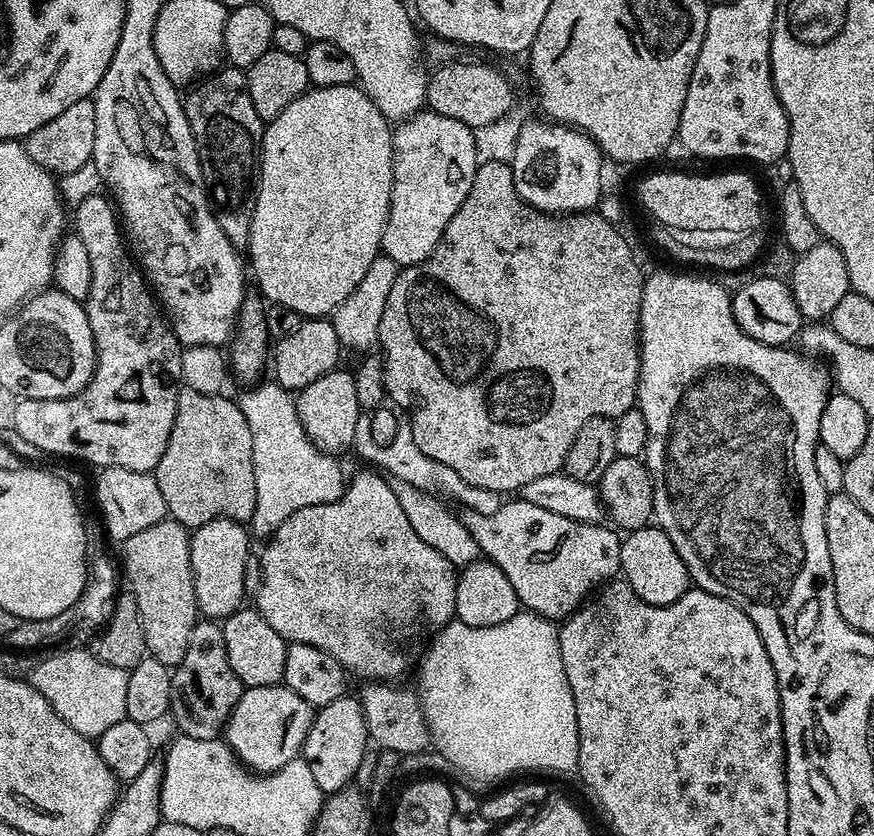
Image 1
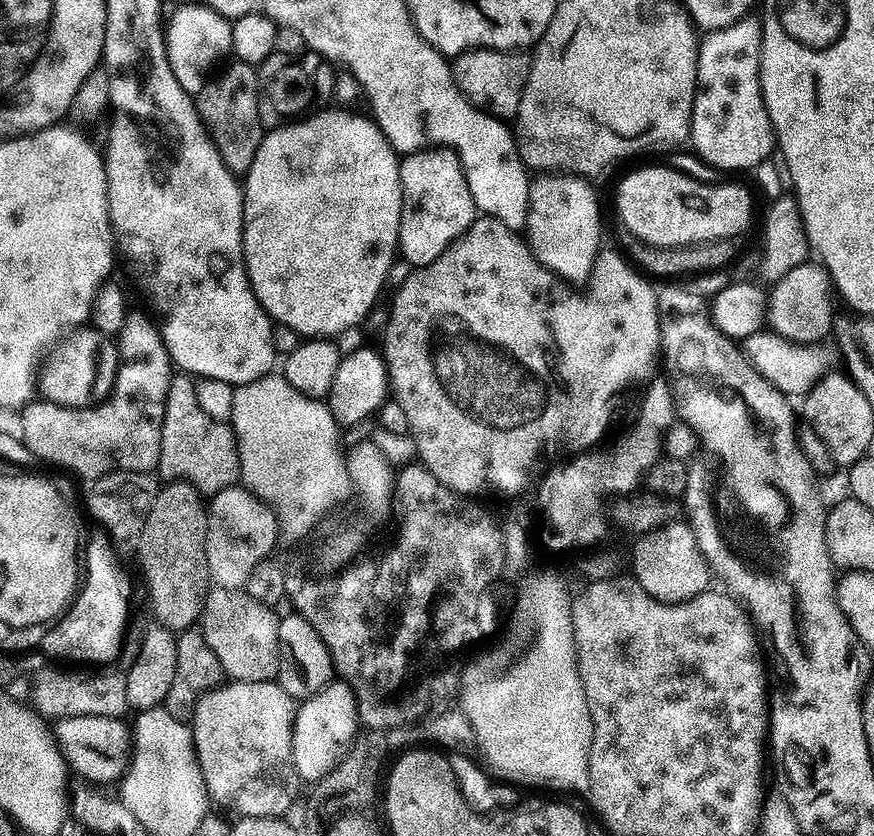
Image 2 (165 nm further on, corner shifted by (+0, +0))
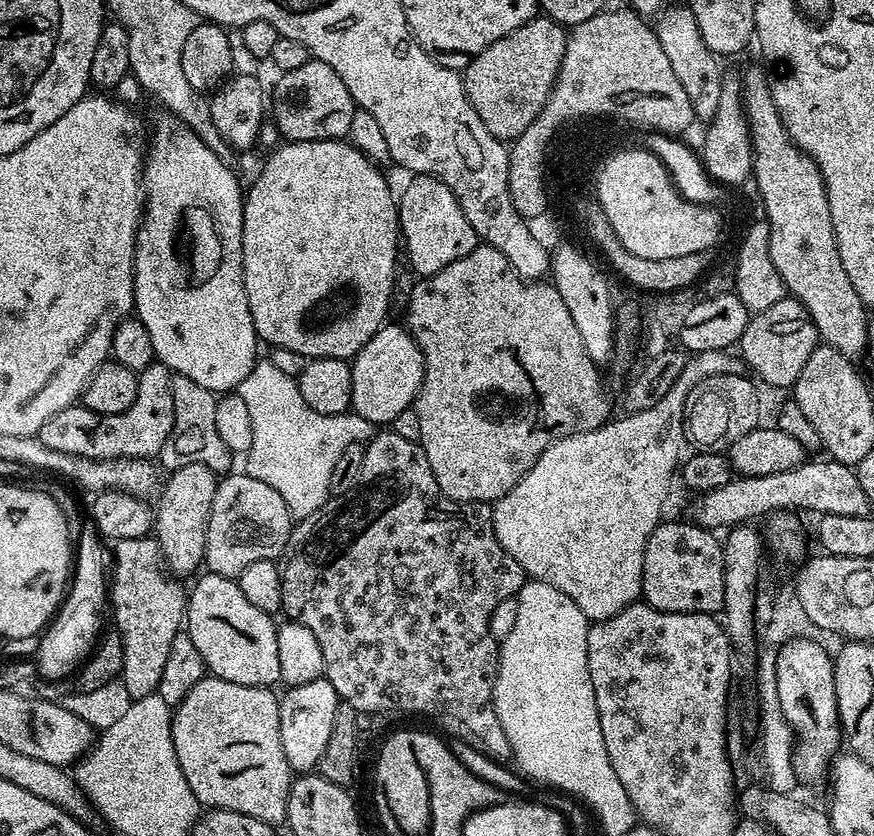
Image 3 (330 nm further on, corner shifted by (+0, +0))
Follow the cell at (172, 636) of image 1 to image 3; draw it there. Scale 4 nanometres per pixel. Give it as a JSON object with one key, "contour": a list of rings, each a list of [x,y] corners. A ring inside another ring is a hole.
{"contour":[[[187,464],[181,468],[171,469],[172,476],[163,481],[158,492],[160,505],[154,508],[154,539],[160,544],[160,555],[164,558],[164,563],[169,573],[177,577],[185,578],[196,567],[201,567],[204,558],[204,547],[206,546],[206,530],[208,529],[208,515],[214,502],[214,494],[218,483],[217,473],[210,470],[210,466],[201,464]]]}

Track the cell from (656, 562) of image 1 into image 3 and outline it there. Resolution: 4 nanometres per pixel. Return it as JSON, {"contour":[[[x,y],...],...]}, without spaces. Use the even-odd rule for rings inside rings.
{"contour":[[[661,522],[660,525],[652,531],[650,538],[646,542],[644,551],[644,561],[642,562],[642,582],[640,591],[642,593],[643,603],[648,604],[651,608],[657,608],[659,612],[677,612],[678,614],[694,614],[695,612],[719,613],[723,609],[723,590],[725,589],[725,579],[723,577],[723,550],[721,541],[715,540],[713,533],[706,528],[699,528],[696,524],[685,522],[685,524],[668,524]]]}

